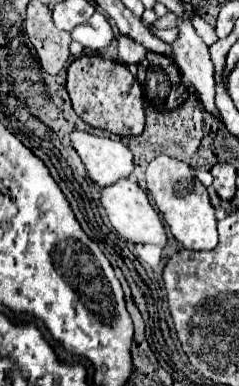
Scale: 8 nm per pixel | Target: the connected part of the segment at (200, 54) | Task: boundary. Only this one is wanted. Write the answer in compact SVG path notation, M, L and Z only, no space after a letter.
M190 17L178 19L178 29L180 35L172 43L176 65L180 67L184 79L196 89L204 111L220 121L222 115L214 105L216 81L214 81L214 65L208 55L208 45L196 35L194 27L190 25Z

